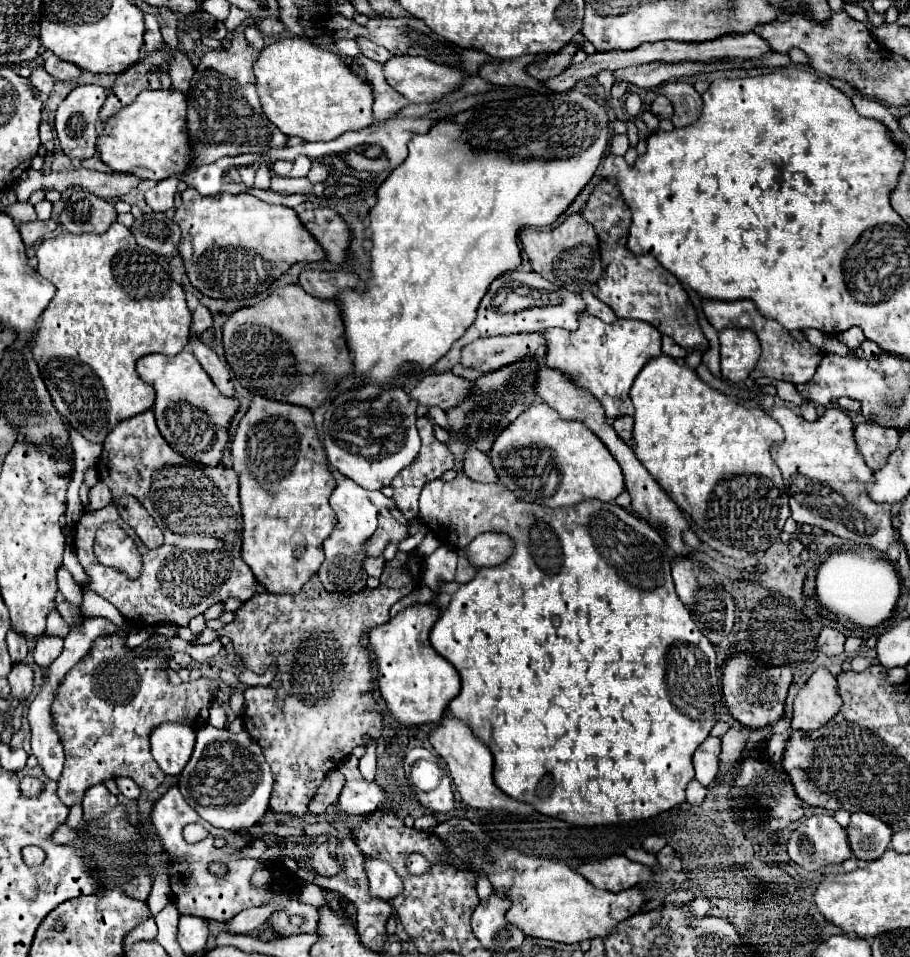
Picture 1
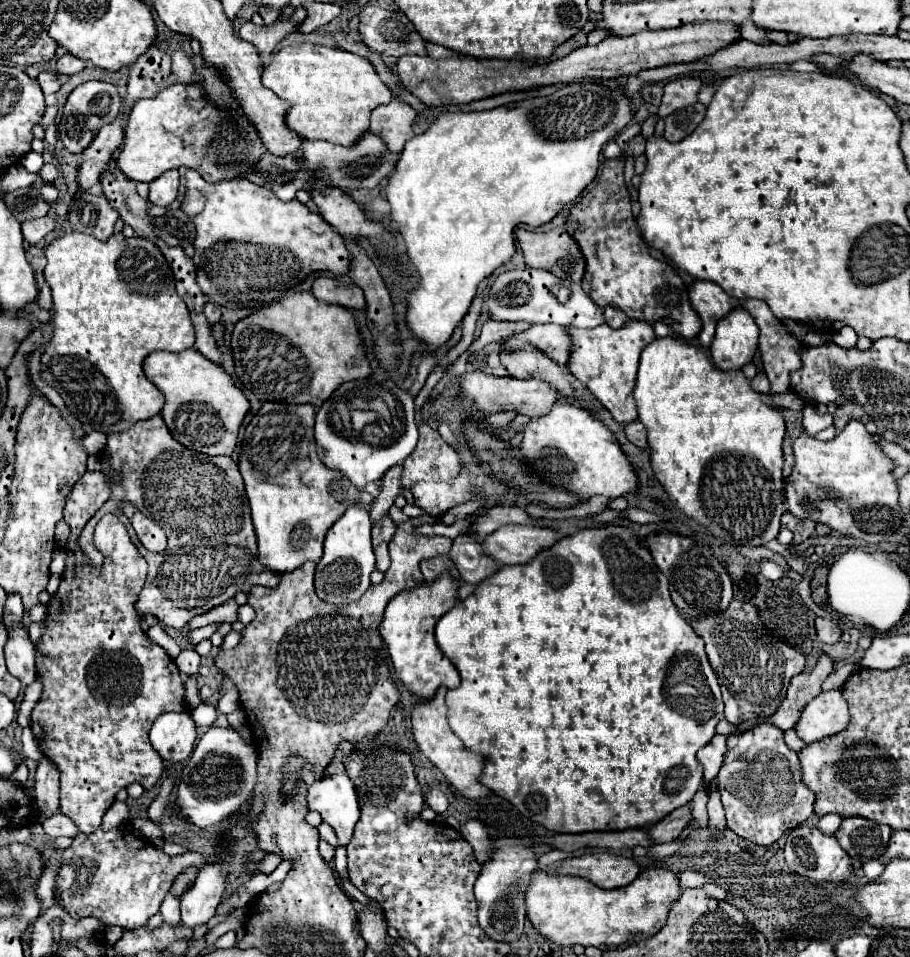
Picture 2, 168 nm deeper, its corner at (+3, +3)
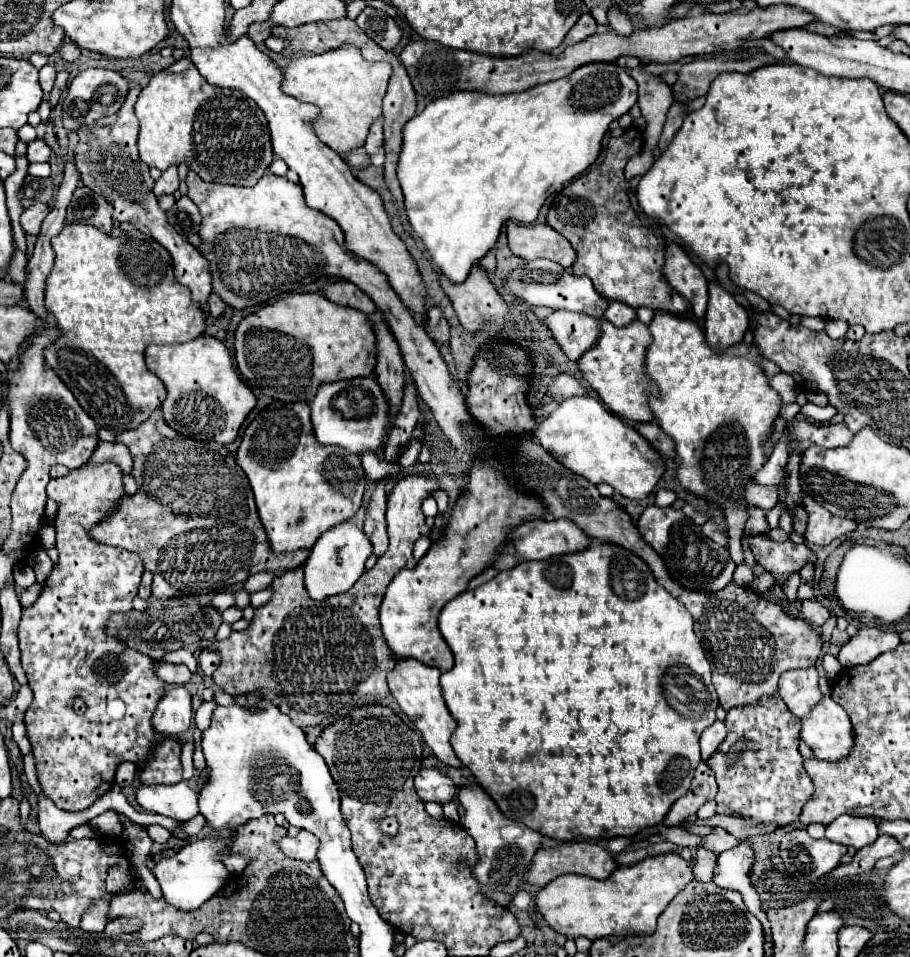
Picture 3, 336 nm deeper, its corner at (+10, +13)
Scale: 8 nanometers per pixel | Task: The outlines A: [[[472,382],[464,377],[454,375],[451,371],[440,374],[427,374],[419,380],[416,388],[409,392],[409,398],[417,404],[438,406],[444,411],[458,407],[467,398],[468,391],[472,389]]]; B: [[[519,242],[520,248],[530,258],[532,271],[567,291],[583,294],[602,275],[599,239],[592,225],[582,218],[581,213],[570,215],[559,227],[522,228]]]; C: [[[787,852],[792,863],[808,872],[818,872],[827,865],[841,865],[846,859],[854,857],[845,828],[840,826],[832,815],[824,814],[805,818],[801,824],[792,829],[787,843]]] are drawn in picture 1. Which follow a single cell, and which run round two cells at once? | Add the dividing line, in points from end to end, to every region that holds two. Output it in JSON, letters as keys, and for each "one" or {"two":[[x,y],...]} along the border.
{"A":"one","B":"one","C":"one"}

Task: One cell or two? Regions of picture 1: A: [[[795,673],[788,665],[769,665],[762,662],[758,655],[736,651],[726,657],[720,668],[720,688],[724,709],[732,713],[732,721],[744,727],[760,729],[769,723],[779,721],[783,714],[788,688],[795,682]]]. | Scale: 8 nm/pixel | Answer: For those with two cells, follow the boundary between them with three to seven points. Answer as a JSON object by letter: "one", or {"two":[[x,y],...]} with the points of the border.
{"A":"one"}

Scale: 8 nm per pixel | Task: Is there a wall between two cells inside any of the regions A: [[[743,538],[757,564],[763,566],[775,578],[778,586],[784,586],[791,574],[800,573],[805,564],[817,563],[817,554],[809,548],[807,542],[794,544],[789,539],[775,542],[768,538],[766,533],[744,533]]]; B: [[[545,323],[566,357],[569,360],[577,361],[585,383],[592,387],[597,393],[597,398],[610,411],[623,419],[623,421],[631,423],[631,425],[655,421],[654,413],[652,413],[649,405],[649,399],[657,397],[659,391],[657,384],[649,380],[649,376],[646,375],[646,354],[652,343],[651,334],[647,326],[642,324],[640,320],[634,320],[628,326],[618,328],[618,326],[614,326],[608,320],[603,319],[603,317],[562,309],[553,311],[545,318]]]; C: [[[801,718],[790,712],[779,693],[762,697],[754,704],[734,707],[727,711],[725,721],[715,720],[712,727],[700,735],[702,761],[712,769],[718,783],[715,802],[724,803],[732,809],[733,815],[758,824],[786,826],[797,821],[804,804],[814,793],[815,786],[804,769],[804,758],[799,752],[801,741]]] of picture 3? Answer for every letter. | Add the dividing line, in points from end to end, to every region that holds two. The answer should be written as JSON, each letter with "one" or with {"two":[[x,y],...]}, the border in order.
{"A":"one","B":{"two":[[603,319],[600,322],[599,337],[594,345],[577,361]]},"C":{"two":[[725,721],[725,737],[707,758],[707,761]]}}

